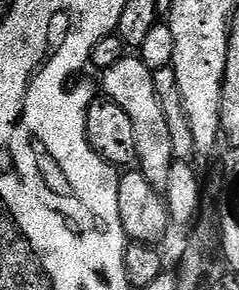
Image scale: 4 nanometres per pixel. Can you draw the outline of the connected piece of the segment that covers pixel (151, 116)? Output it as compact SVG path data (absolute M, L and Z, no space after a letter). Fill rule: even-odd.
M126 55L115 63L115 67L104 70L100 77L101 85L105 88L104 96L119 103L119 107L123 107L123 112L131 118L131 123L135 123L137 165L141 173L147 175L147 183L151 183L151 187L163 191L167 187L167 175L171 175L175 158L171 151L171 131L167 128L159 95L155 95L153 70L141 62L140 56Z

